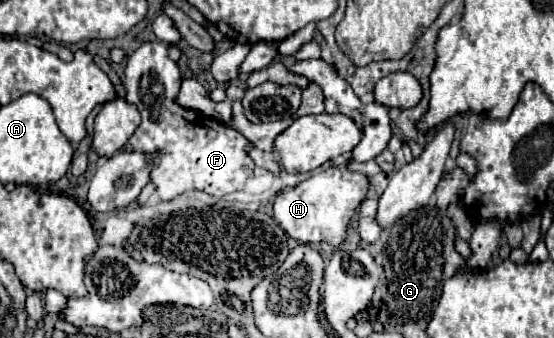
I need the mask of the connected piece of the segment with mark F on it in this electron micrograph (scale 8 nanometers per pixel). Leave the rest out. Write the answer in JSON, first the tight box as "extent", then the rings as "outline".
{"extent":[124,42,254,200],"outline":[[[144,42],[130,54],[124,70],[126,100],[138,104],[142,114],[142,124],[136,128],[130,144],[134,150],[148,154],[156,154],[158,150],[164,152],[158,156],[156,170],[150,174],[156,184],[156,194],[162,200],[172,200],[186,190],[204,190],[212,196],[242,190],[246,178],[254,170],[254,162],[246,154],[250,142],[234,128],[182,108],[176,102],[180,82],[180,70],[176,62],[170,60],[164,42]]]}

